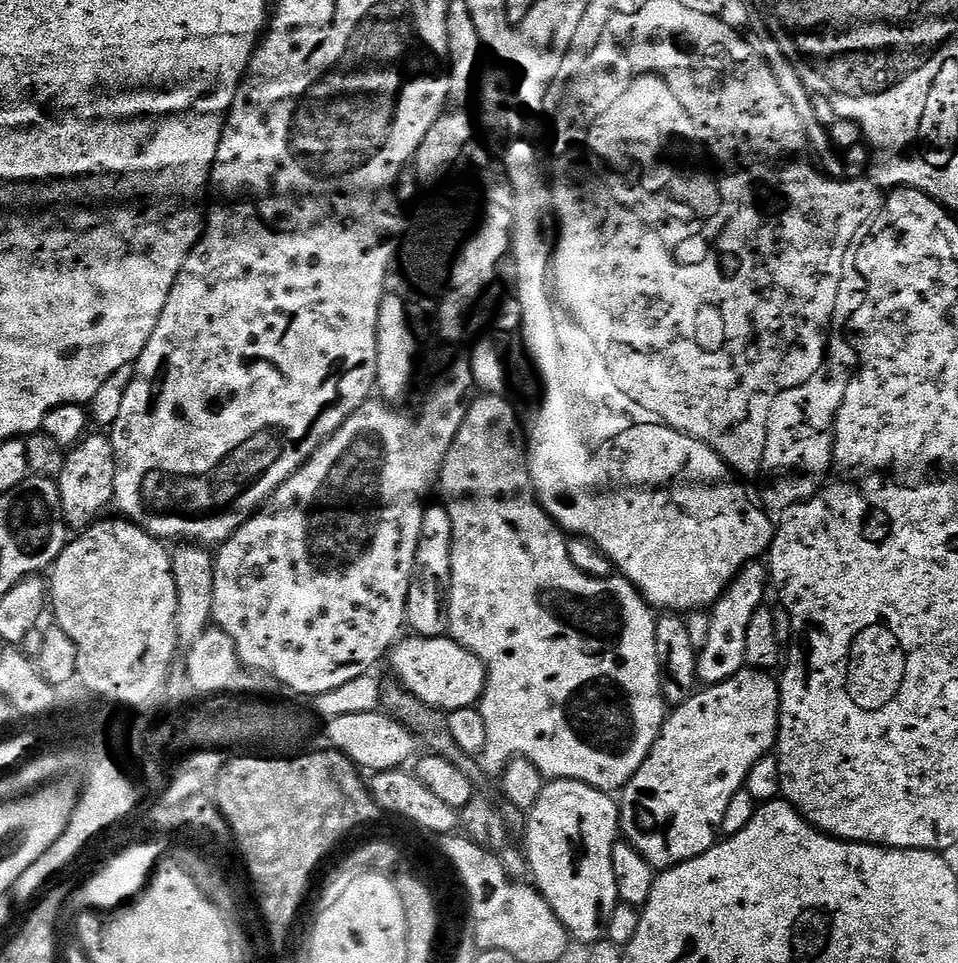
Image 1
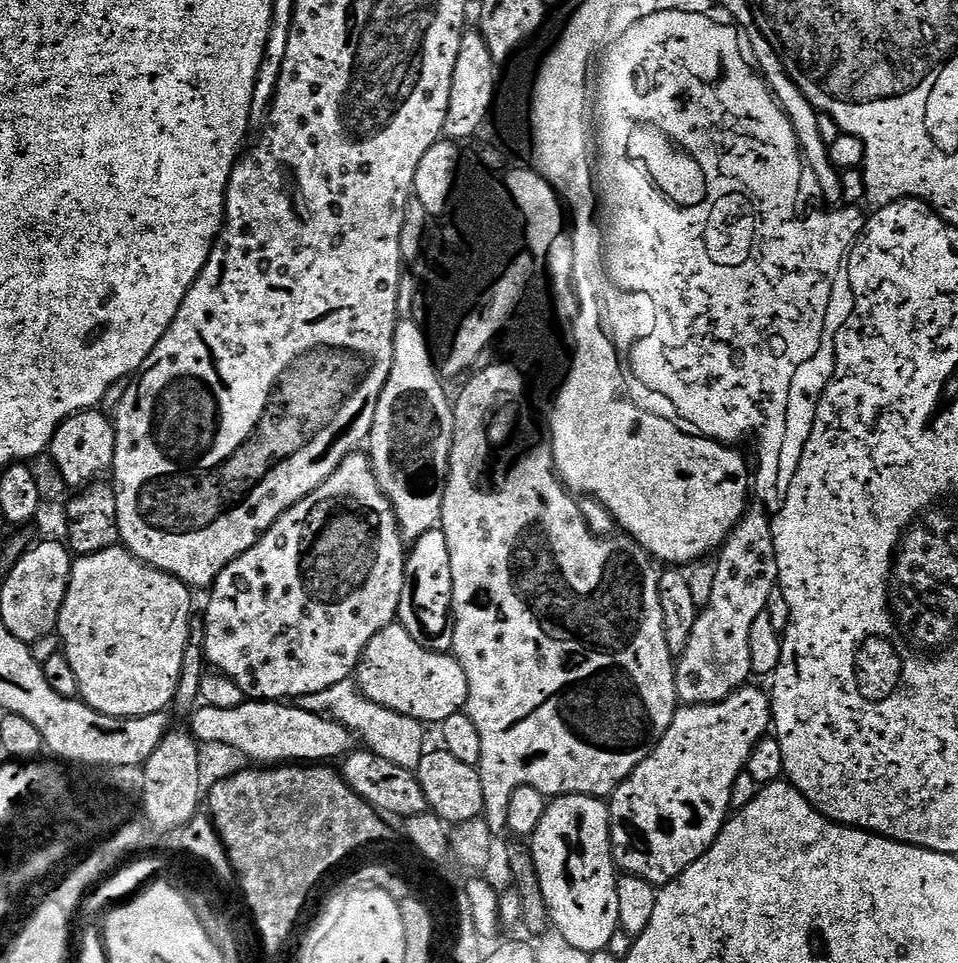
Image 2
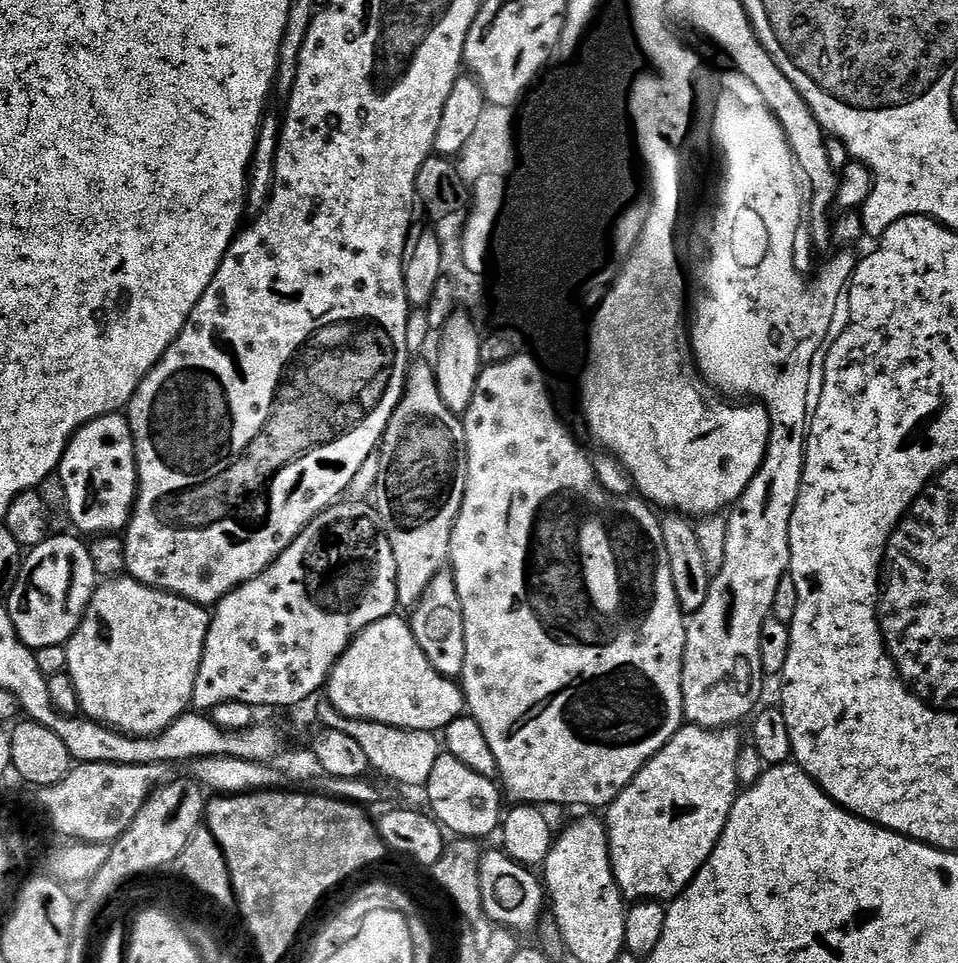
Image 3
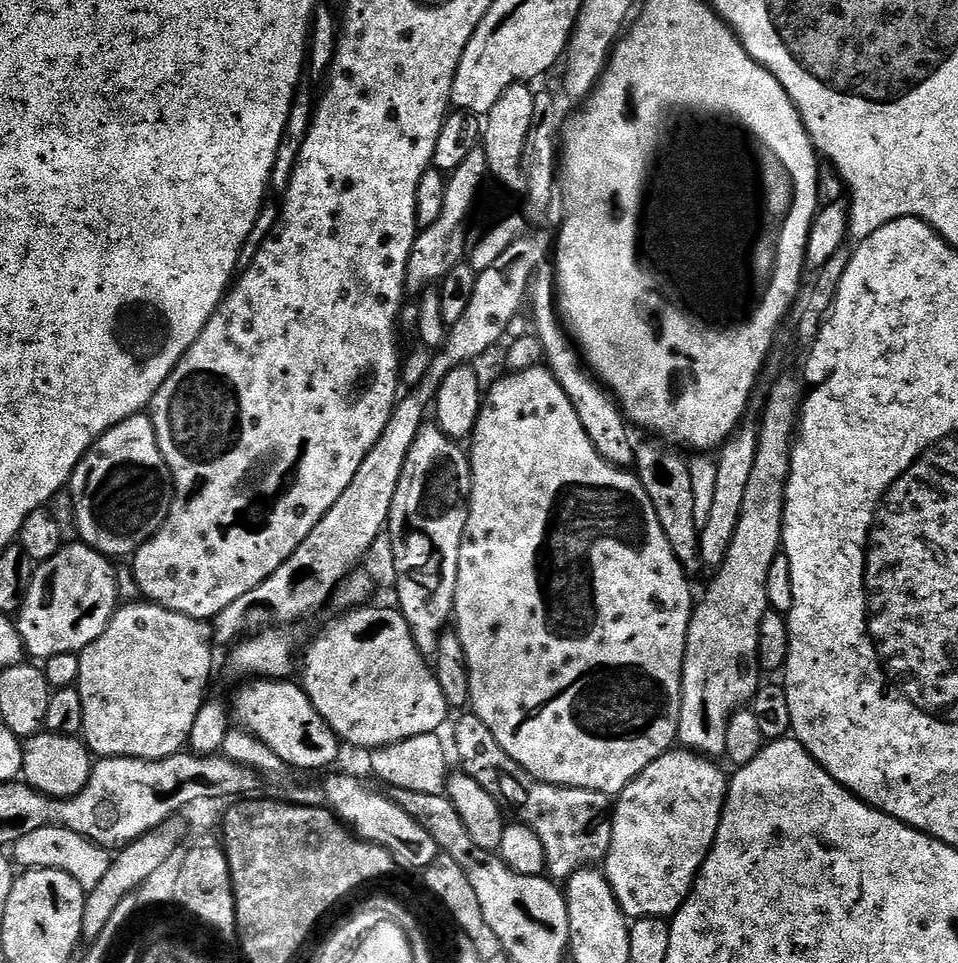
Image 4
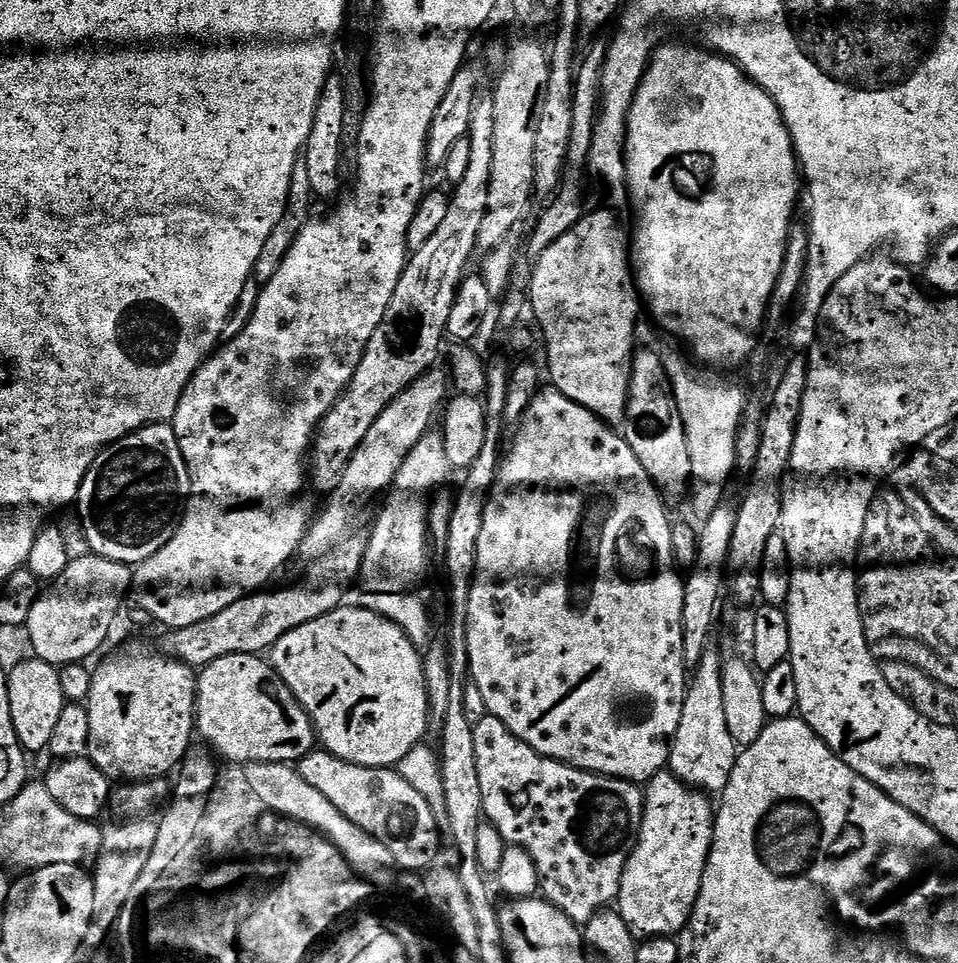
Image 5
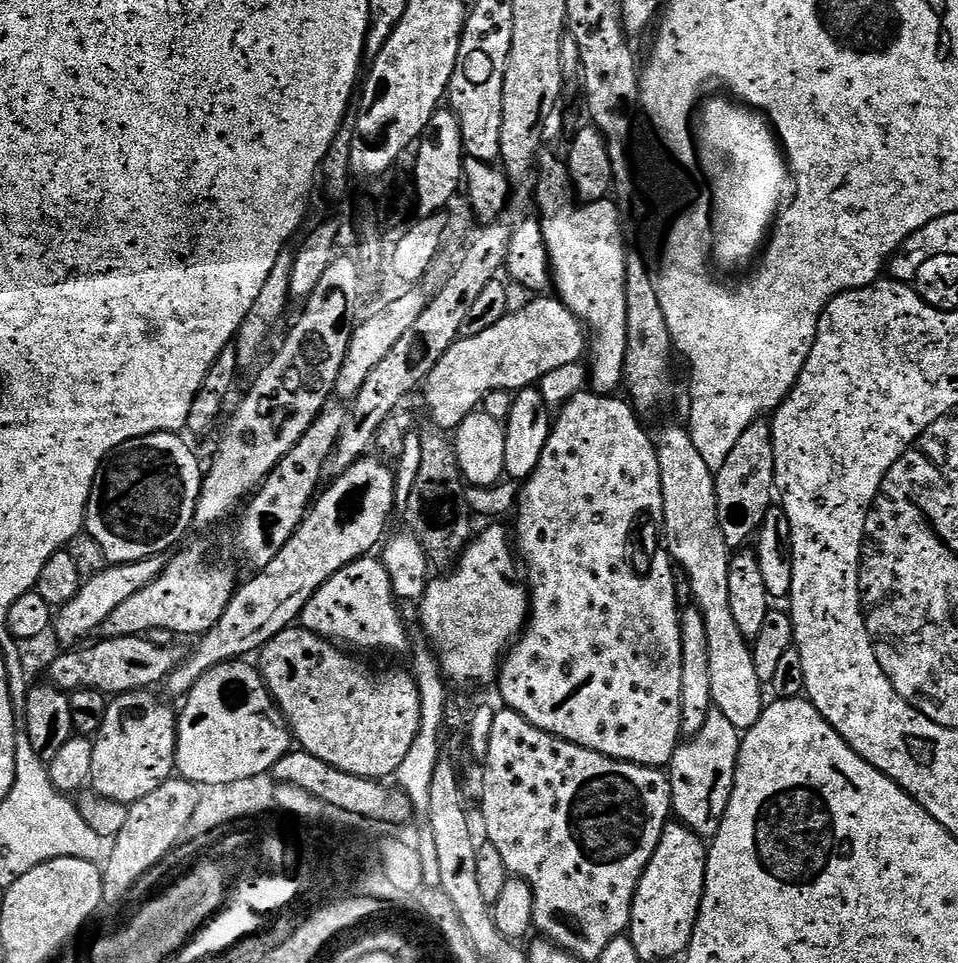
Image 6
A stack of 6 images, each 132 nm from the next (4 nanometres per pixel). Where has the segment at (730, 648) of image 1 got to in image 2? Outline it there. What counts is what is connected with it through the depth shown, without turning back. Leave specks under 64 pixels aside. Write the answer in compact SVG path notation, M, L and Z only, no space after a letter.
M749 511L728 535L719 549L719 556L720 560L715 561L714 591L710 593L710 602L700 609L700 616L694 622L694 630L690 634L690 642L686 642L686 650L675 661L676 698L684 706L722 702L753 679L750 666L750 626L754 626L754 618L758 618L758 614L766 611L770 594L777 588L780 579L769 513Z

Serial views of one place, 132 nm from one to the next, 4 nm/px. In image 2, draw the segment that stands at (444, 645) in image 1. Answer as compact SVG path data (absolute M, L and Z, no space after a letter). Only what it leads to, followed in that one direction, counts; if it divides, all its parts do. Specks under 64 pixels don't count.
M399 622L383 628L370 646L366 646L354 679L360 692L371 702L380 703L400 715L412 716L428 726L439 726L468 702L466 674L455 655L431 652L418 646Z

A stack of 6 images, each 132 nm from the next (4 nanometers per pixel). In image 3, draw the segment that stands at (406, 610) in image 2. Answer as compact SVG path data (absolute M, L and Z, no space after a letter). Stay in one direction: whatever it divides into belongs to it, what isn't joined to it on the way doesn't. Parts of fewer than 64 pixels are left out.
M451 571L434 574L430 586L426 586L426 594L422 594L416 607L411 609L410 623L414 638L418 638L418 646L422 646L422 654L426 654L430 666L434 666L438 674L459 678L466 666L466 626L462 618L462 598L458 598L458 586Z

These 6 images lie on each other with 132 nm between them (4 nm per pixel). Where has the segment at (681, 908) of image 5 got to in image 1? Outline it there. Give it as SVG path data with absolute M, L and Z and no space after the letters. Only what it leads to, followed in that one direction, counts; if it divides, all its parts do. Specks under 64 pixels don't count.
M746 666L738 674L726 678L726 682L710 684L693 691L692 695L689 696L684 703L675 705L675 707L667 713L662 730L658 734L658 738L654 742L654 746L650 750L646 762L642 762L642 766L638 766L634 778L630 778L630 782L619 793L620 831L623 839L638 854L642 854L642 858L646 858L646 862L650 862L652 868L657 870L672 868L676 864L686 862L690 858L698 858L706 850L710 850L713 844L717 843L718 833L722 826L722 814L726 814L726 805L729 804L730 798L734 798L734 794L738 794L742 791L746 778L754 766L754 762L758 762L775 749L776 737L779 730L780 686L775 675L761 672L759 668Z

